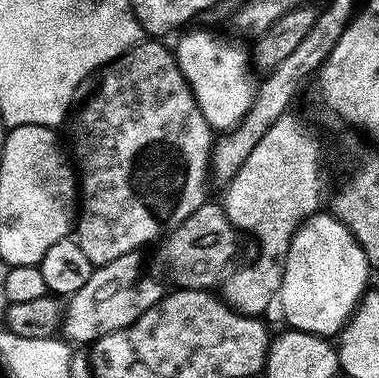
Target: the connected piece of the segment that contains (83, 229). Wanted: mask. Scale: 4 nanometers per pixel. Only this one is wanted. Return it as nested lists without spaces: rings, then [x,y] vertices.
[[[145,38],[141,40],[129,52],[122,54],[114,62],[110,62],[95,73],[91,84],[92,93],[85,98],[84,105],[80,109],[78,109],[79,107],[75,109],[70,120],[70,125],[72,124],[70,152],[78,165],[78,219],[74,225],[74,239],[82,246],[82,251],[86,253],[86,258],[90,258],[93,266],[99,266],[106,262],[114,262],[114,258],[122,258],[122,254],[140,252],[143,249],[143,244],[148,244],[151,240],[153,242],[159,241],[178,226],[182,226],[182,222],[186,222],[186,218],[190,218],[190,214],[194,214],[194,210],[198,210],[198,206],[206,203],[209,196],[204,179],[207,181],[210,176],[214,130],[206,122],[182,70],[176,64],[175,55],[170,51],[169,45],[167,48],[164,42],[159,39]]]

